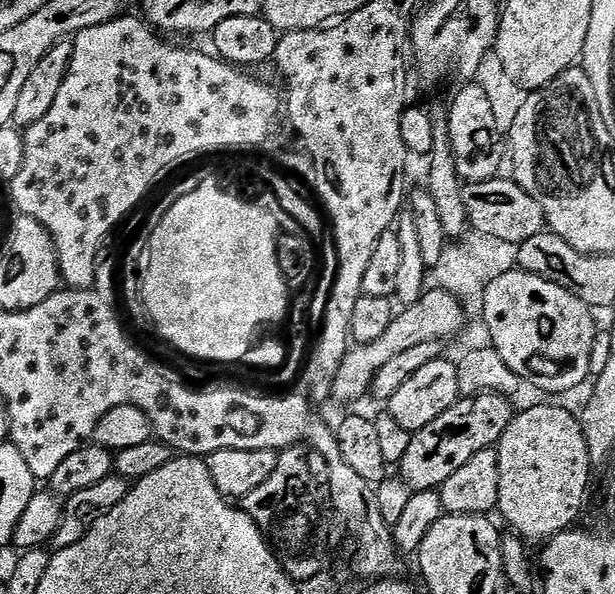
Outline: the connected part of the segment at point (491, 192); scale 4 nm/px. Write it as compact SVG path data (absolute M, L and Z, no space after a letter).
M498 176L489 181L468 183L463 186L462 200L470 229L485 236L498 237L508 243L521 245L546 229L543 210L529 193L511 178Z

